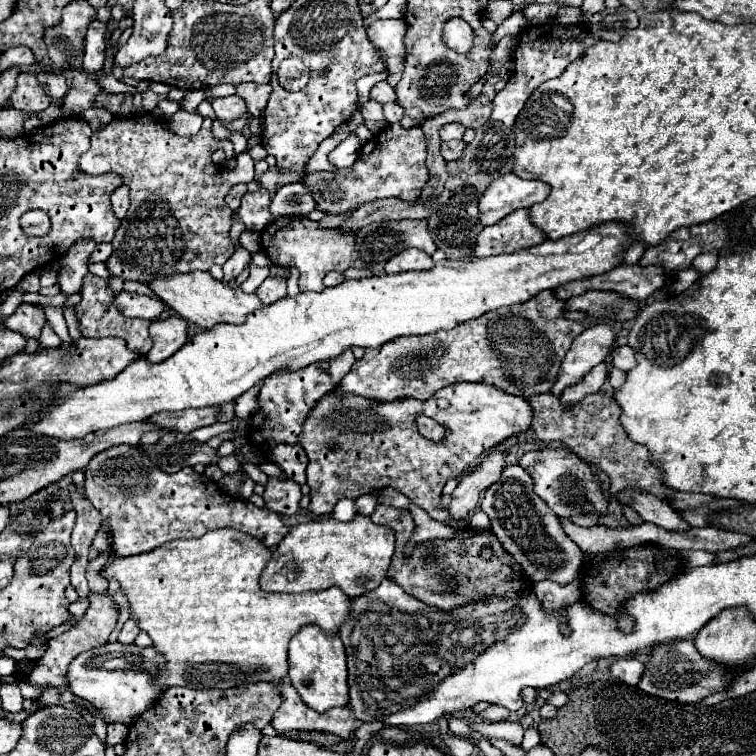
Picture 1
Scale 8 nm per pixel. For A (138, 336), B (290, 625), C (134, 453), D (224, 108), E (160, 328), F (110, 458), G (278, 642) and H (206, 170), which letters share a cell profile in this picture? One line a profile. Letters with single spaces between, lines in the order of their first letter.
A
B G
C F
D
E
H

